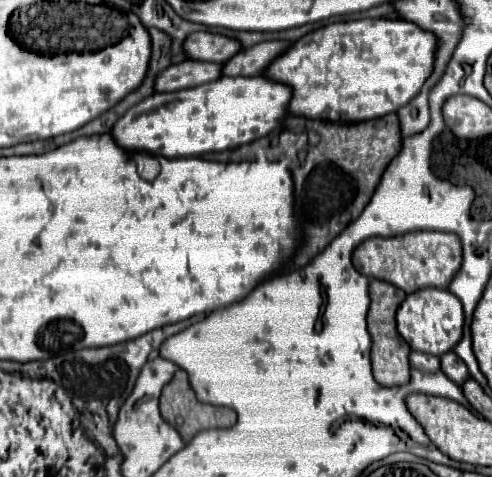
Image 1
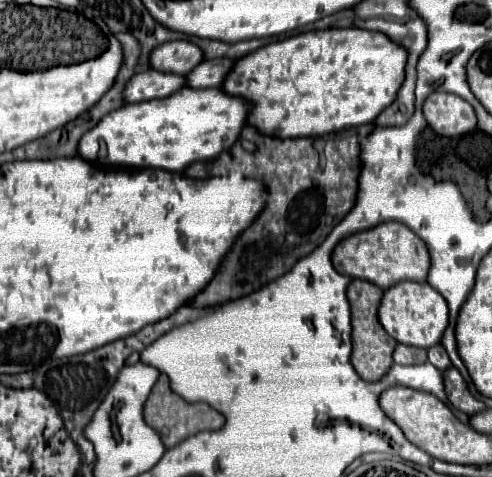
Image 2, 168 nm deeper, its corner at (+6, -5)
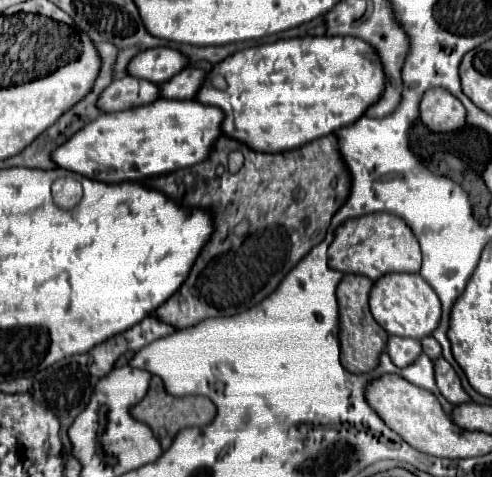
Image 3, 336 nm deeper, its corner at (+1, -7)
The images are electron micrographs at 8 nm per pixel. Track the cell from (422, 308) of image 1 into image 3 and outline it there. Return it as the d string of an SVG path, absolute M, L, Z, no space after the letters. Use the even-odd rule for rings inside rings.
M387 273L373 283L369 293L369 307L373 319L389 333L399 337L423 339L433 333L441 319L441 301L437 293L421 279L419 273Z

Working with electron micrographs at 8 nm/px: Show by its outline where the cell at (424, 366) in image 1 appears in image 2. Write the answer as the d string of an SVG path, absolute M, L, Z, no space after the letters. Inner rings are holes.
M398 345L394 351L394 363L398 365L420 365L426 361L428 361L428 355L424 349L412 349L408 345Z

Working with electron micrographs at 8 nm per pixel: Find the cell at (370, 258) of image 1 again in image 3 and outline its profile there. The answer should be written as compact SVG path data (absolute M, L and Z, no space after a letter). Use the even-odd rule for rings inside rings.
M371 213L347 219L335 229L335 239L329 245L329 267L377 281L385 273L417 273L421 269L421 249L413 231L401 217L393 213Z

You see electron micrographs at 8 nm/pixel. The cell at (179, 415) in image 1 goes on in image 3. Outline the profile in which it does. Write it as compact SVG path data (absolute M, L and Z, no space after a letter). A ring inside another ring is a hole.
M153 377L149 383L149 391L145 395L143 401L139 401L137 405L131 407L131 415L149 425L153 435L157 437L157 441L161 443L163 449L167 449L173 443L173 437L179 433L179 429L183 427L201 427L213 421L215 417L215 405L211 403L211 399L203 397L203 395L189 395L189 397L173 397L165 391L163 381L159 377Z

